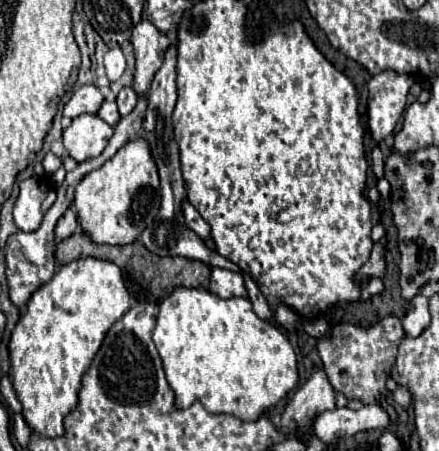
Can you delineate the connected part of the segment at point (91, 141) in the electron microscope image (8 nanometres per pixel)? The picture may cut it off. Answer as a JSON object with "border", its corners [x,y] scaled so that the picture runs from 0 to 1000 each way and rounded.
{"border":[[[194,251],[171,259],[144,290],[144,317],[153,326],[153,339],[175,361],[189,361],[221,348],[248,317],[253,299],[257,282],[239,277],[239,268],[230,268],[221,255]]]}

